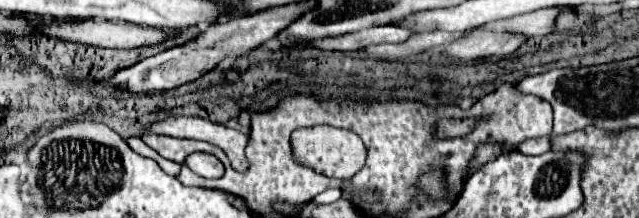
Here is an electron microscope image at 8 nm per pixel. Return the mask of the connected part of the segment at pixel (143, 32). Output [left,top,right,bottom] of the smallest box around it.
[44,20,166,48]

